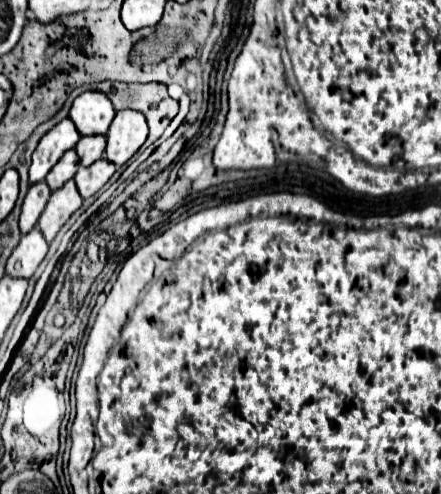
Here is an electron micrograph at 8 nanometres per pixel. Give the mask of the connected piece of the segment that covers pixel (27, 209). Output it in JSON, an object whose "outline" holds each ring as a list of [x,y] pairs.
{"outline":[[[37,182],[37,184],[29,186],[29,192],[27,192],[27,196],[23,200],[23,208],[21,208],[21,220],[19,220],[21,234],[27,234],[37,226],[37,220],[39,220],[41,212],[45,210],[49,196],[51,196],[51,190],[45,182]]]}

